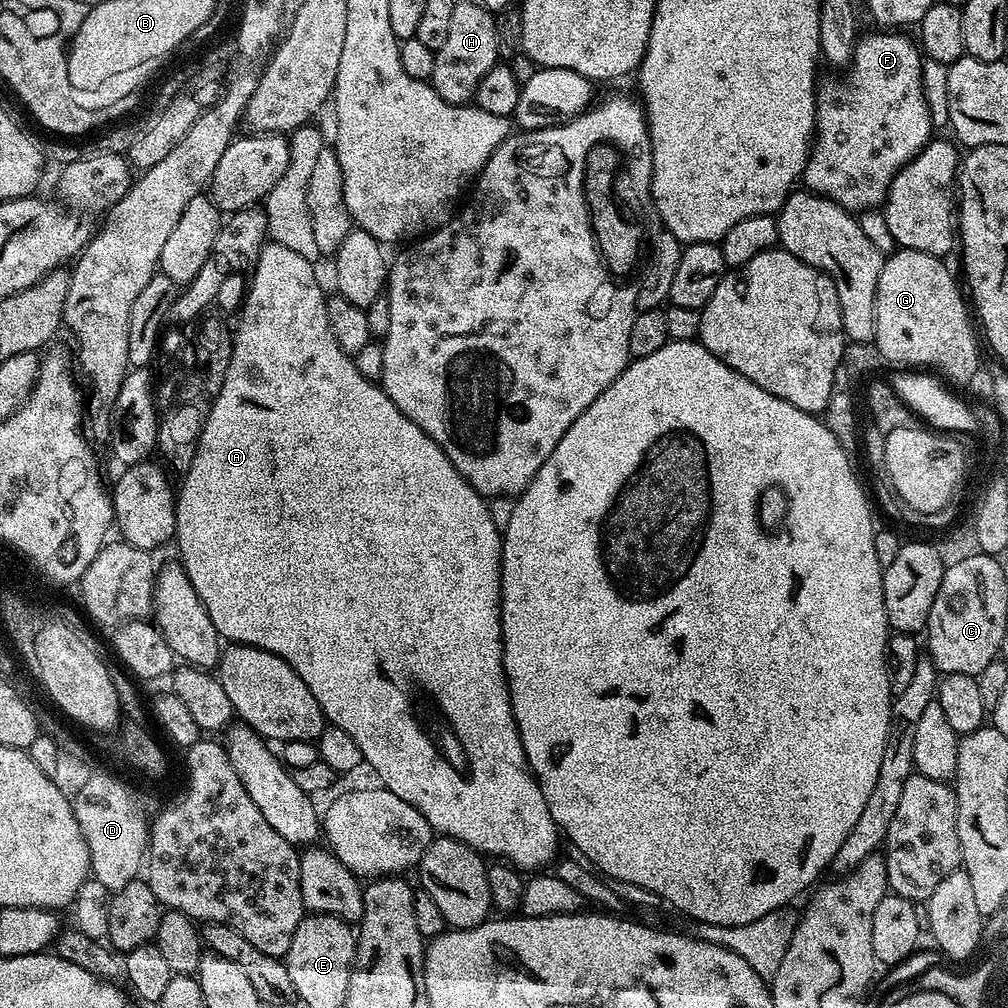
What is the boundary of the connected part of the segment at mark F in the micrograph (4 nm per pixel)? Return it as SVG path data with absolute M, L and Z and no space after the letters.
M878 31L874 36L861 35L857 39L845 80L837 84L828 80L819 85L816 93L816 130L802 175L802 184L807 191L816 192L853 214L876 210L883 205L888 198L890 182L898 170L919 154L934 132L924 97L921 49L904 36L894 36L890 33L893 31Z

